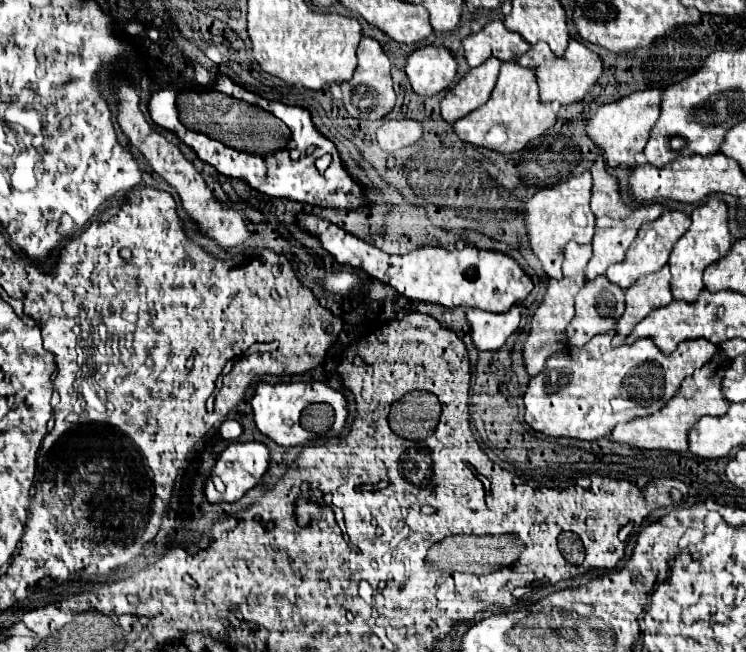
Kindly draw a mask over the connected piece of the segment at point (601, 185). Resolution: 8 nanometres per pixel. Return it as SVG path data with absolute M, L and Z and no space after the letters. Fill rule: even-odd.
M594 162L590 172L592 172L592 180L594 180L590 208L596 216L596 234L592 240L594 254L586 266L586 280L594 280L596 276L602 276L608 266L624 260L624 254L626 254L628 246L634 242L640 226L644 222L656 220L664 212L664 206L660 206L660 204L634 204L634 202L626 204L626 202L622 202L620 192L618 192L618 182L602 168L602 162Z

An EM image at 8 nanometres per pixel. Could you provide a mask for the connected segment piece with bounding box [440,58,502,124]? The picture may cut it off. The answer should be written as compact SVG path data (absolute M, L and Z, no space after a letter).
M490 58L482 66L470 68L466 76L446 92L440 102L440 112L448 124L454 124L458 118L464 118L490 98L496 86L500 64L500 60Z

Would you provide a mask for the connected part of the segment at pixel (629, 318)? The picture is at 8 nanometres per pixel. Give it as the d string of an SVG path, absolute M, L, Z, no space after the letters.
M664 266L664 270L658 270L656 274L638 278L626 290L626 310L618 320L616 336L626 338L642 318L646 318L656 308L668 306L670 302L672 302L672 292L670 292L668 266Z

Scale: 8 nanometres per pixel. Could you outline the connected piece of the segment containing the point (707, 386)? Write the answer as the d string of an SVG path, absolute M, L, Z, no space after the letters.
M718 350L714 360L696 370L692 378L686 378L678 392L668 400L664 408L660 408L656 414L650 414L648 418L638 418L632 422L624 422L616 426L610 434L610 438L618 444L628 444L640 450L670 450L670 452L686 452L688 450L688 430L702 418L702 416L722 416L728 410L728 402L724 402L720 394L720 378L724 376L724 370L728 368L728 358Z

